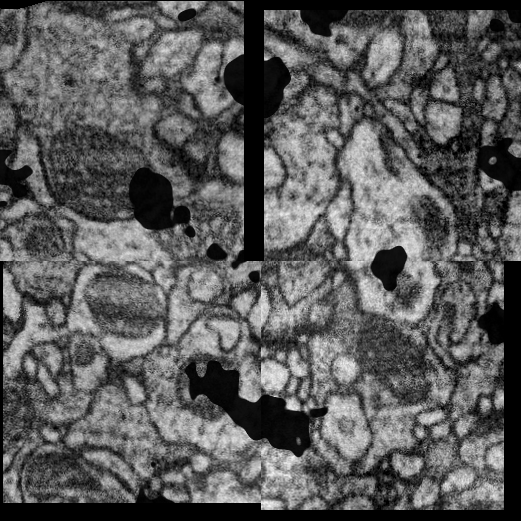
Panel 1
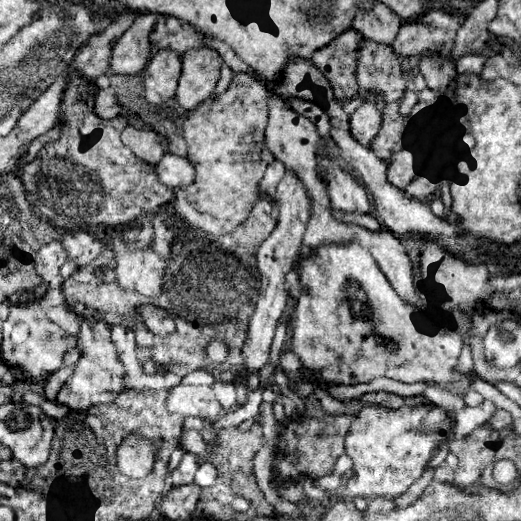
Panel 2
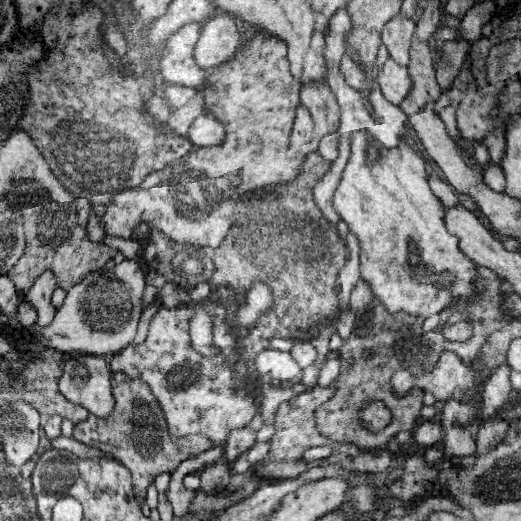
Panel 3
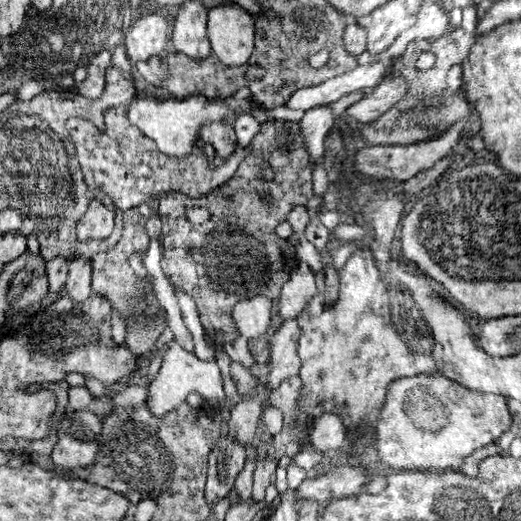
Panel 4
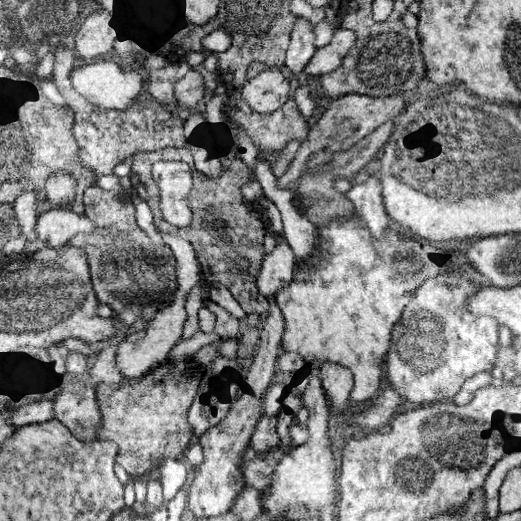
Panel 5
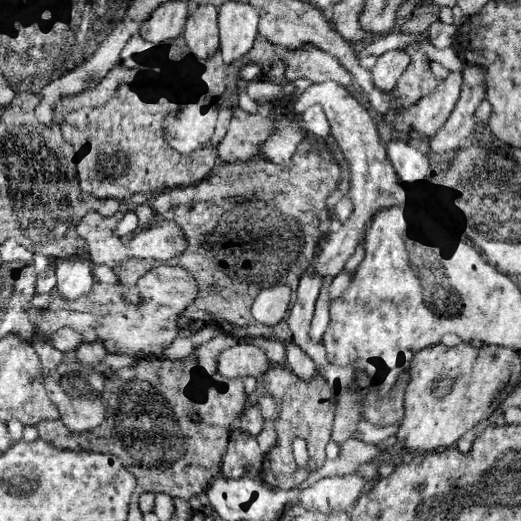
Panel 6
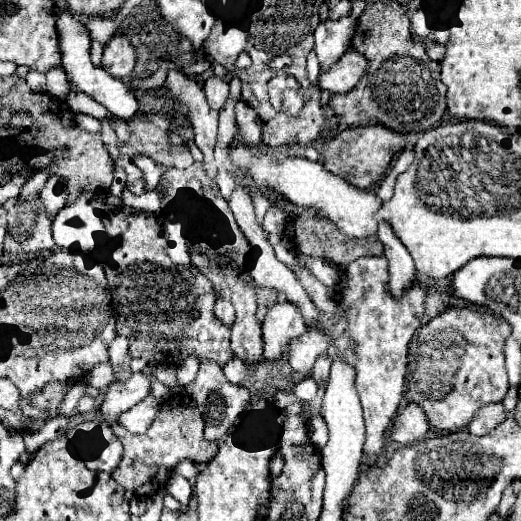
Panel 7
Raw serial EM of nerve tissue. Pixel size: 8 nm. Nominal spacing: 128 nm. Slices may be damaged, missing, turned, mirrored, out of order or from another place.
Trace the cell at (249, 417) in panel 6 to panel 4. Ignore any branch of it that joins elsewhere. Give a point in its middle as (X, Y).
(244, 422)

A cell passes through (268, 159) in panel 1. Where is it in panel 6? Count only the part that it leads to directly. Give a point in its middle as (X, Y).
(192, 127)

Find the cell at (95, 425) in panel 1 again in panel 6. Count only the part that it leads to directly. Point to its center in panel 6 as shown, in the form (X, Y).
(171, 422)

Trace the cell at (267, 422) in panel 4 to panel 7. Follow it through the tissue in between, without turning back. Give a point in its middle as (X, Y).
(306, 390)

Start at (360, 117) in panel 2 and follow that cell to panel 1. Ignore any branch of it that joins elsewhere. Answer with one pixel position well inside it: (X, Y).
(442, 120)

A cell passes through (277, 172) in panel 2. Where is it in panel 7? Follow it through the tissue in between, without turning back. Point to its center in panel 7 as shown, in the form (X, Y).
(334, 37)

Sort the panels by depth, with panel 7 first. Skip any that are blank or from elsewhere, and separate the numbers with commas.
7, 5, 4, 6, 2, 3, 1

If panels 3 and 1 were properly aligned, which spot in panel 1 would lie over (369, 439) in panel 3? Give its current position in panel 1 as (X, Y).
(353, 467)

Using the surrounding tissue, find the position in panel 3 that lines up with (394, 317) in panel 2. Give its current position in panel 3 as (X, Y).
(455, 258)

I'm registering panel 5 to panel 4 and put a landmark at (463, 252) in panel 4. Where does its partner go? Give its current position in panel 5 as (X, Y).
(458, 178)

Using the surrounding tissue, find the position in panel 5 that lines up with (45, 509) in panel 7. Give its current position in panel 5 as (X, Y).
(43, 483)

